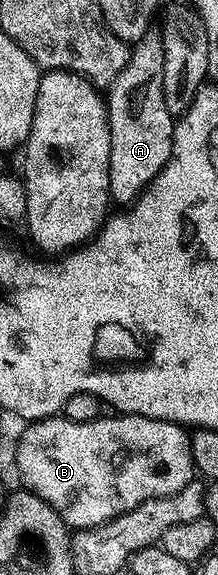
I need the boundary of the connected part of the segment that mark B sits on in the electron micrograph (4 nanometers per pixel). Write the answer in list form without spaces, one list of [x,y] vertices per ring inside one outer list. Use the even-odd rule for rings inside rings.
[[[57,414],[29,423],[25,428],[28,429],[16,444],[16,468],[24,479],[23,487],[54,506],[56,513],[72,530],[106,524],[148,500],[182,490],[182,486],[194,478],[192,441],[179,424],[123,414],[104,414],[99,420],[90,422],[70,422]]]

